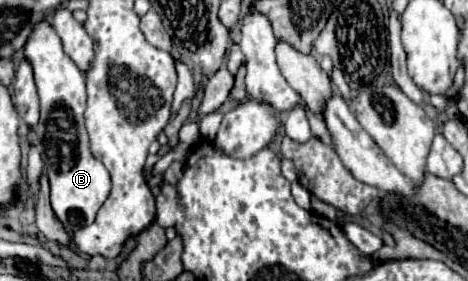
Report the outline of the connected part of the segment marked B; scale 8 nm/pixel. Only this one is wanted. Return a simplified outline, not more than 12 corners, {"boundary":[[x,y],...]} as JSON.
{"boundary":[[48,19],[24,59],[40,95],[52,209],[72,235],[94,221],[110,175],[82,117],[84,73]]}

